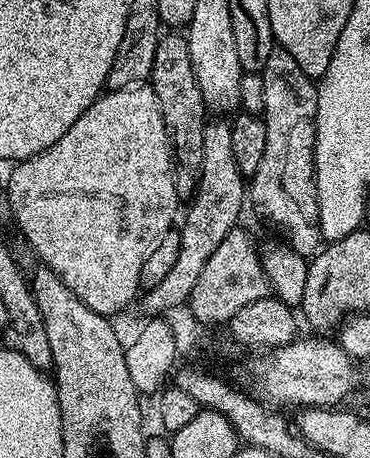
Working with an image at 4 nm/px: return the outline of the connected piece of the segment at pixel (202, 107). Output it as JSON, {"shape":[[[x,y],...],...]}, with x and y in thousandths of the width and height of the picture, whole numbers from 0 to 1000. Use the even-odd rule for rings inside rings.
{"shape":[[[462,66],[432,76],[424,118],[414,135],[408,192],[424,205],[424,223],[435,240],[435,258],[451,277],[451,314],[462,321],[462,369],[468,371],[468,406],[478,415],[486,439],[514,439],[527,426],[527,410],[543,389],[543,328],[554,319],[549,277],[565,260],[565,238],[549,218],[543,188],[532,188],[532,170],[522,162],[522,135],[511,127],[511,100],[503,76]]]}

